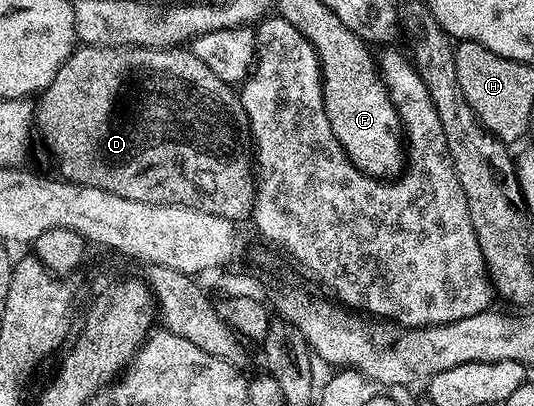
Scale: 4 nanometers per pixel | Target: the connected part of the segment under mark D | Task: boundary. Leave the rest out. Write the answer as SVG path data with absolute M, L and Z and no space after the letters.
M82 45L56 71L56 79L42 90L40 100L36 123L56 153L63 178L106 189L124 199L192 207L232 223L253 214L256 158L241 96L231 82L212 75L189 48Z

